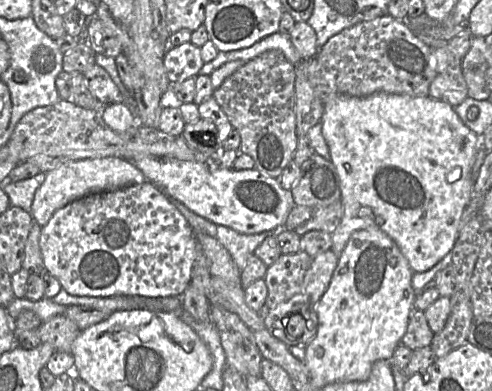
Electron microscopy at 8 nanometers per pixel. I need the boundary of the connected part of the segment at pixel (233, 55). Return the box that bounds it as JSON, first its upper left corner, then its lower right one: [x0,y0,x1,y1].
[198,32,302,76]

